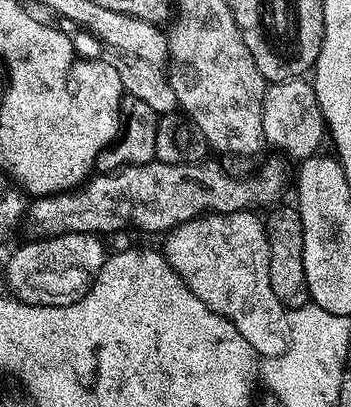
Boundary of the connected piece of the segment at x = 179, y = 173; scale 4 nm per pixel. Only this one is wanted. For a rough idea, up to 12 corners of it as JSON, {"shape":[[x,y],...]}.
{"shape":[[158,160],[29,200],[23,236],[164,235],[275,206],[283,160],[253,177]]}

